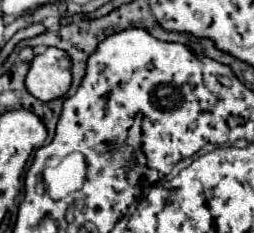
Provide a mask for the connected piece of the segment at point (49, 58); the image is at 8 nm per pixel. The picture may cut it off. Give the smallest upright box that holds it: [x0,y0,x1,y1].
[25,48,71,102]

